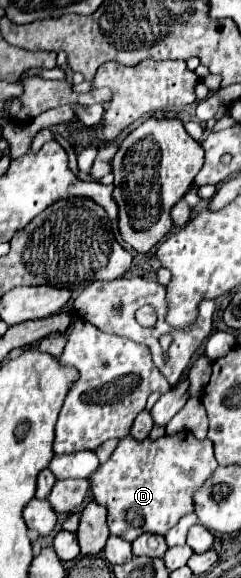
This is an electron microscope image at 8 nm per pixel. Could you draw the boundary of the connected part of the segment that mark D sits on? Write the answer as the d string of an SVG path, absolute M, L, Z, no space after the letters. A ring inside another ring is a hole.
M189 431L163 435L157 441L135 441L131 437L125 437L119 441L111 459L107 463L101 463L97 473L91 475L93 499L107 507L107 525L113 535L125 537L127 541L135 541L143 533L165 535L185 513L193 511L193 493L201 489L201 485L213 475L217 467L219 465L213 455L213 441L197 439Z

